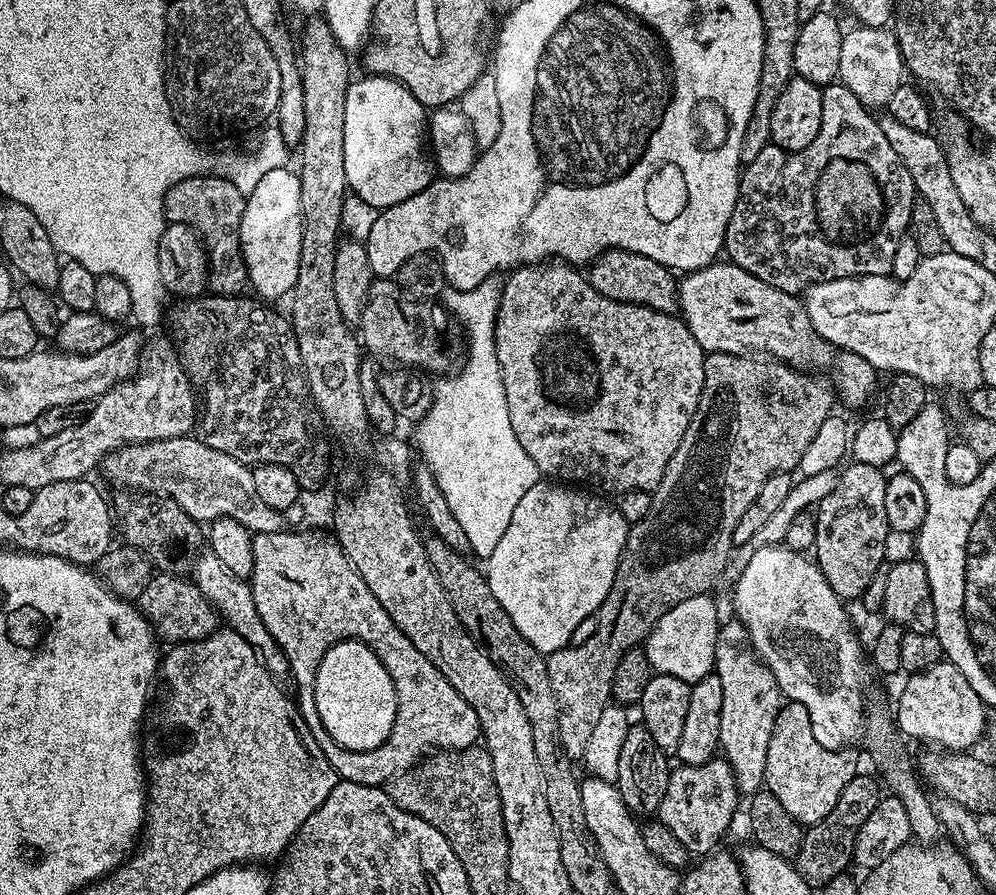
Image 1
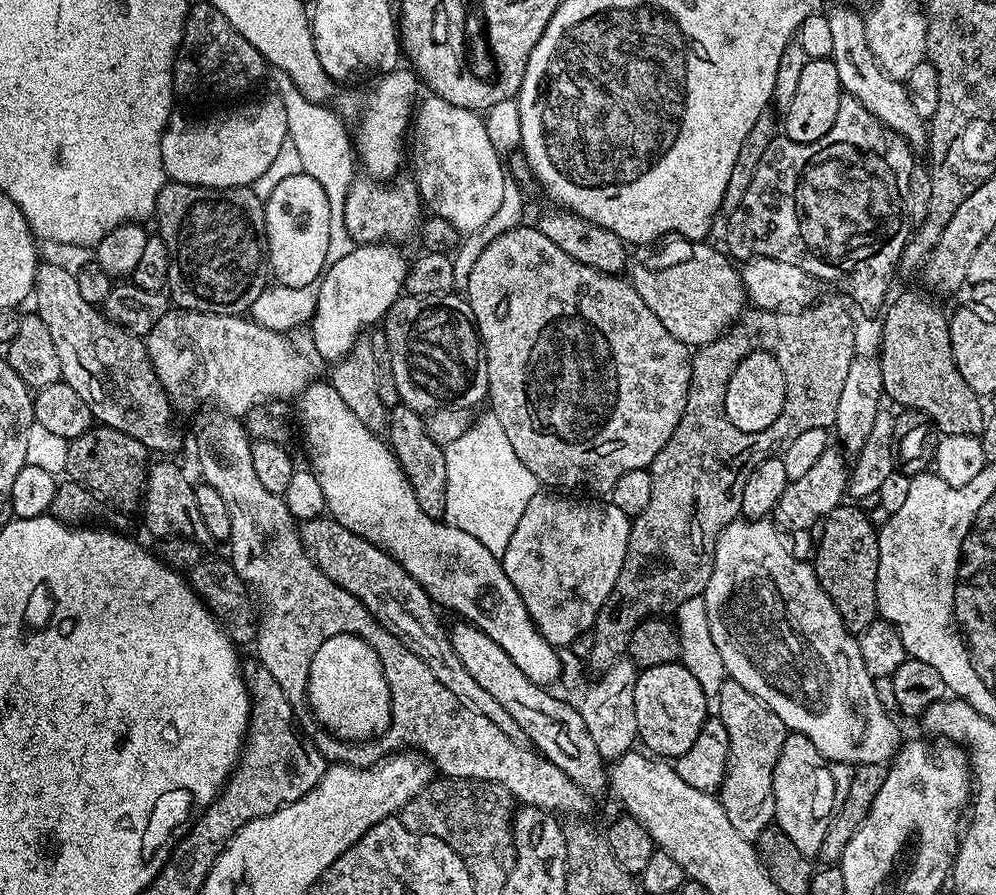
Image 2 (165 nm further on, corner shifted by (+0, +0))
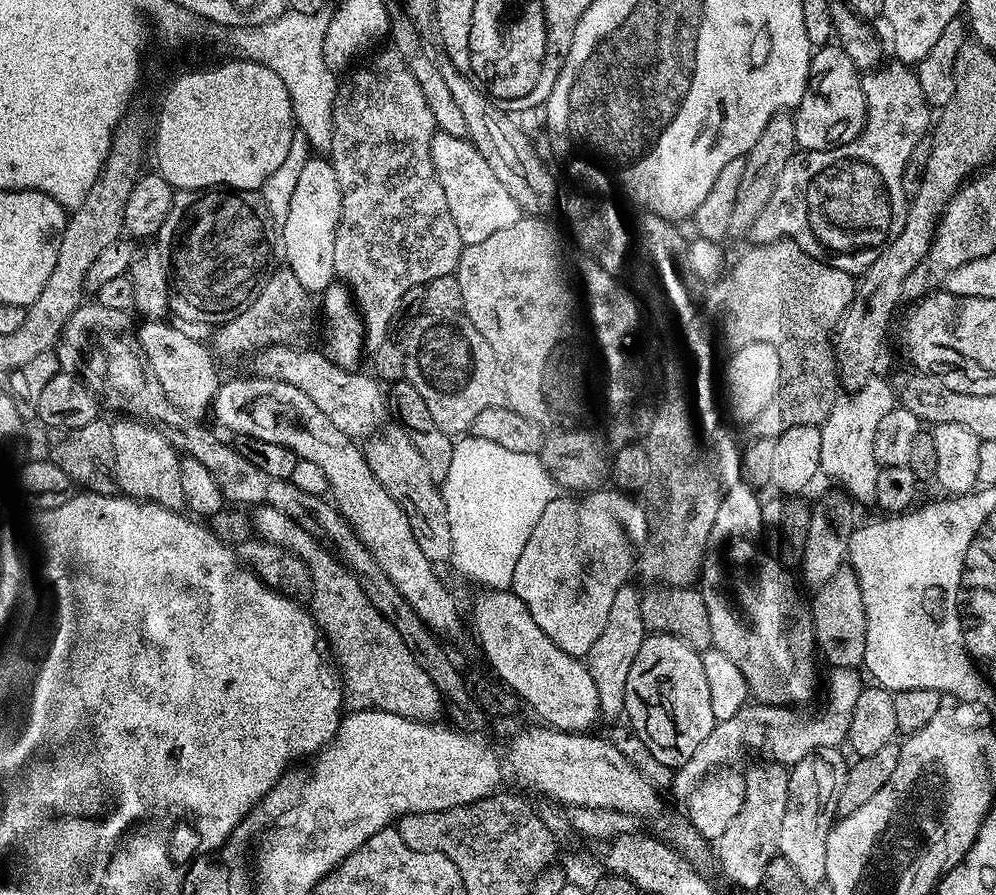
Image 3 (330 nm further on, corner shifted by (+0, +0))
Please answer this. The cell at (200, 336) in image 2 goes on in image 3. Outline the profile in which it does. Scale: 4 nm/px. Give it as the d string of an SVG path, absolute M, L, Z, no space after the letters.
M279 346L263 349L258 356L259 375L298 386L298 390L303 390L317 404L318 410L322 410L322 414L326 414L326 418L330 418L330 422L338 426L338 430L342 430L353 440L364 442L375 437L381 431L380 423L383 422L384 415L387 417L390 412L388 397L381 381L371 375L363 376L360 370L339 368L323 351L304 351L308 350Z

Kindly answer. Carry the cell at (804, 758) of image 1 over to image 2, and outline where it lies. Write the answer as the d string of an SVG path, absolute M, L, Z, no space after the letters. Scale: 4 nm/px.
M797 732L791 733L782 742L782 754L774 766L775 827L798 846L798 850L809 858L819 857L822 838L832 821L832 815L848 788L849 769L845 765L830 761L821 754L818 746Z

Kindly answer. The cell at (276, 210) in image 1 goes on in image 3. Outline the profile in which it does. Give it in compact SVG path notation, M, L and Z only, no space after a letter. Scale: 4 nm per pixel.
M308 159L291 195L290 212L282 231L286 267L313 294L322 294L334 283L334 234L340 221L340 187L327 159Z

